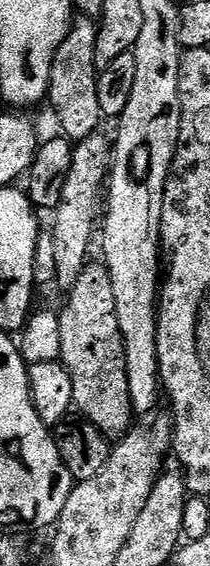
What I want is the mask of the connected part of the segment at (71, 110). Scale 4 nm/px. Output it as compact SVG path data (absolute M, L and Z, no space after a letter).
M79 16L72 21L61 48L53 56L49 72L49 88L46 101L51 102L51 110L59 121L58 133L76 144L95 134L99 122L104 121L101 104L97 104L97 80L99 75L95 64L95 45L99 31L96 19L91 16Z

